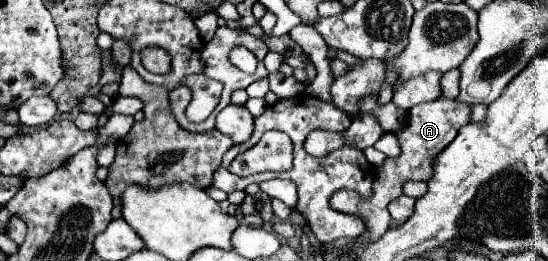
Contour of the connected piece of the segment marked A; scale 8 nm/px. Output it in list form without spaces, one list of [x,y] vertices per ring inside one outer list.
[[[439,96],[433,102],[413,106],[409,110],[407,124],[399,132],[395,132],[399,146],[401,146],[401,154],[395,158],[385,158],[383,166],[377,168],[377,178],[373,184],[373,198],[363,200],[353,190],[339,190],[337,194],[331,196],[331,208],[339,210],[339,212],[361,214],[367,218],[369,232],[385,232],[385,228],[389,228],[389,222],[391,222],[391,216],[387,212],[387,204],[393,198],[403,194],[403,190],[401,190],[403,182],[405,180],[429,180],[433,158],[455,140],[459,128],[465,126],[469,122],[469,118],[471,118],[471,106],[459,102],[457,98],[451,100],[451,98]]]

